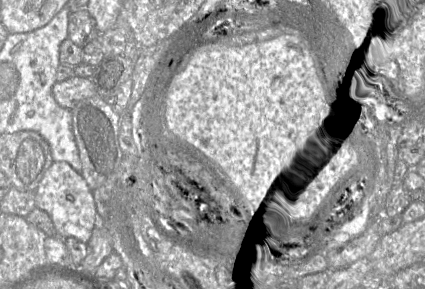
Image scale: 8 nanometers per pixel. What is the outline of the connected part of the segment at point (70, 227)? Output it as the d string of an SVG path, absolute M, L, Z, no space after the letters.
M53 161L34 193L36 207L50 216L59 237L74 237L88 243L98 223L98 212L93 194L81 173L75 171L67 162Z

